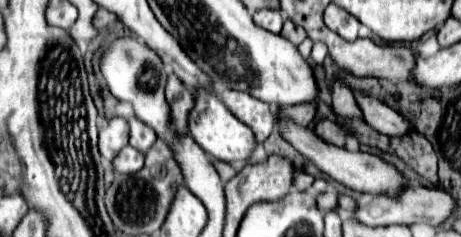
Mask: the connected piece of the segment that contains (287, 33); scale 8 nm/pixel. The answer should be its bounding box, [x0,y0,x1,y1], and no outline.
[280,21,306,45]

